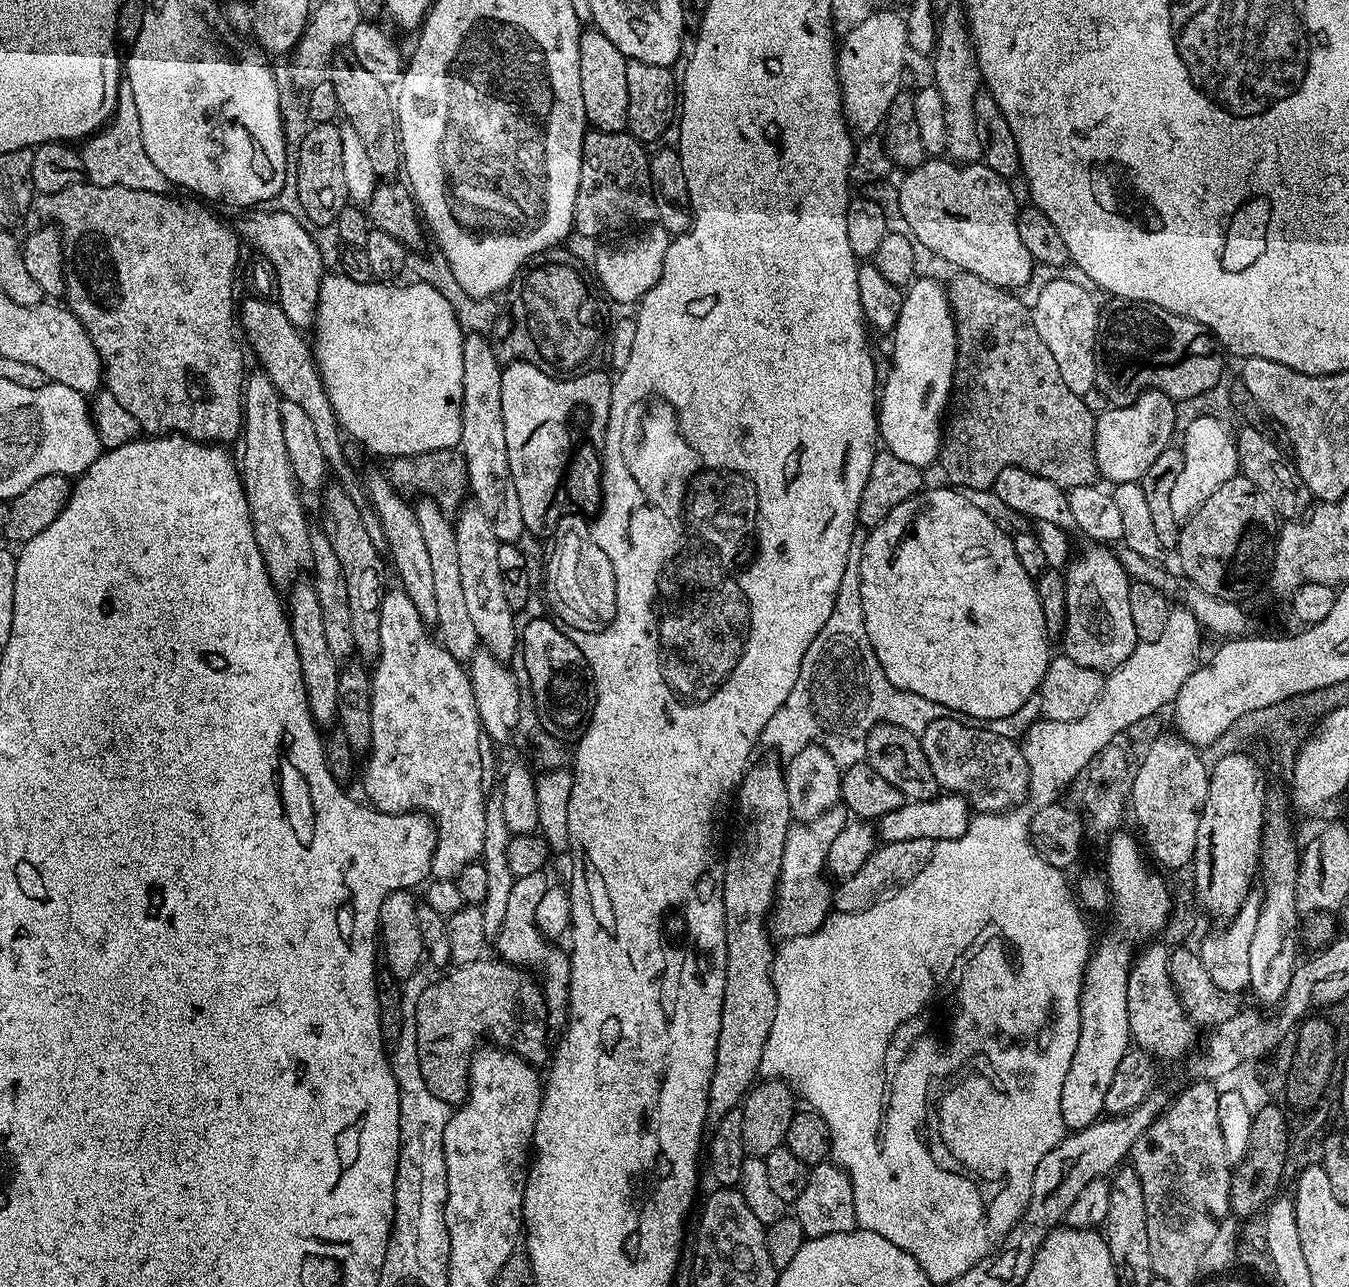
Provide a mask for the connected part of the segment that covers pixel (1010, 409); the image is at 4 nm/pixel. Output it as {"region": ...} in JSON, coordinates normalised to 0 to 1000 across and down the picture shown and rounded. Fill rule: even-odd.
{"region":[[[712,211],[706,218],[706,221],[702,221],[703,233],[706,236],[706,246],[709,248],[709,290],[706,294],[706,307],[704,308],[704,322],[701,326],[701,338],[697,343],[697,354],[695,364],[700,366],[700,370],[703,377],[712,381],[721,381],[718,379],[735,380],[738,375],[740,368],[744,364],[760,364],[772,371],[778,371],[786,379],[789,381],[813,375],[812,354],[811,353],[811,340],[812,340],[813,321],[805,317],[801,305],[793,303],[790,297],[787,297],[787,291],[784,288],[784,281],[781,281],[781,275],[772,266],[769,256],[765,249],[763,237],[757,232],[752,226],[741,224],[728,216],[723,214],[721,211]]]}

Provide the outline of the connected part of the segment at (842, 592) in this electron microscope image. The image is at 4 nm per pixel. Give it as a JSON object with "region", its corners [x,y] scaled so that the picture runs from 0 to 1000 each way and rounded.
{"region":[[[643,413],[632,414],[627,443],[618,465],[618,474],[612,480],[612,486],[606,490],[600,505],[595,511],[592,527],[583,539],[583,545],[577,549],[574,558],[568,561],[563,572],[566,580],[573,581],[576,588],[589,588],[593,583],[608,579],[623,595],[637,594],[643,586],[643,572],[646,566],[655,561],[670,565],[681,570],[691,560],[691,549],[686,541],[663,535],[651,514],[642,493],[639,477],[639,427]]]}

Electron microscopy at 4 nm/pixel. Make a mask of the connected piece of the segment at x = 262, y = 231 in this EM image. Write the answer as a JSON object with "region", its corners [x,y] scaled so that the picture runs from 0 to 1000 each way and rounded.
{"region":[[[196,163],[188,164],[190,166],[185,171],[176,174],[177,183],[182,186],[184,183],[185,188],[191,193],[189,195],[206,210],[206,235],[212,247],[215,247],[215,250],[218,250],[223,256],[231,256],[234,248],[234,236],[237,233],[237,221],[242,214],[240,199],[222,167],[193,164]]]}

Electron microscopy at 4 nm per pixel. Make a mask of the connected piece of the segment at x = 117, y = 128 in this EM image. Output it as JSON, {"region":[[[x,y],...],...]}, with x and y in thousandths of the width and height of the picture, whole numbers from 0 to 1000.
{"region":[[[90,64],[86,74],[86,85],[82,96],[67,107],[62,110],[59,116],[62,135],[66,143],[73,145],[93,145],[96,148],[111,148],[124,150],[126,141],[111,126],[108,113],[105,113],[105,95],[102,95],[102,82],[99,80],[99,70]]]}

